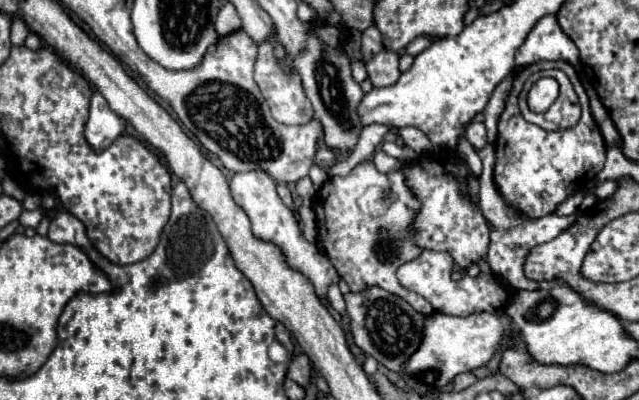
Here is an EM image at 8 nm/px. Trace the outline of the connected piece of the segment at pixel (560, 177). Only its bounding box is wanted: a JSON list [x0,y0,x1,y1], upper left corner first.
[493,62,607,218]

